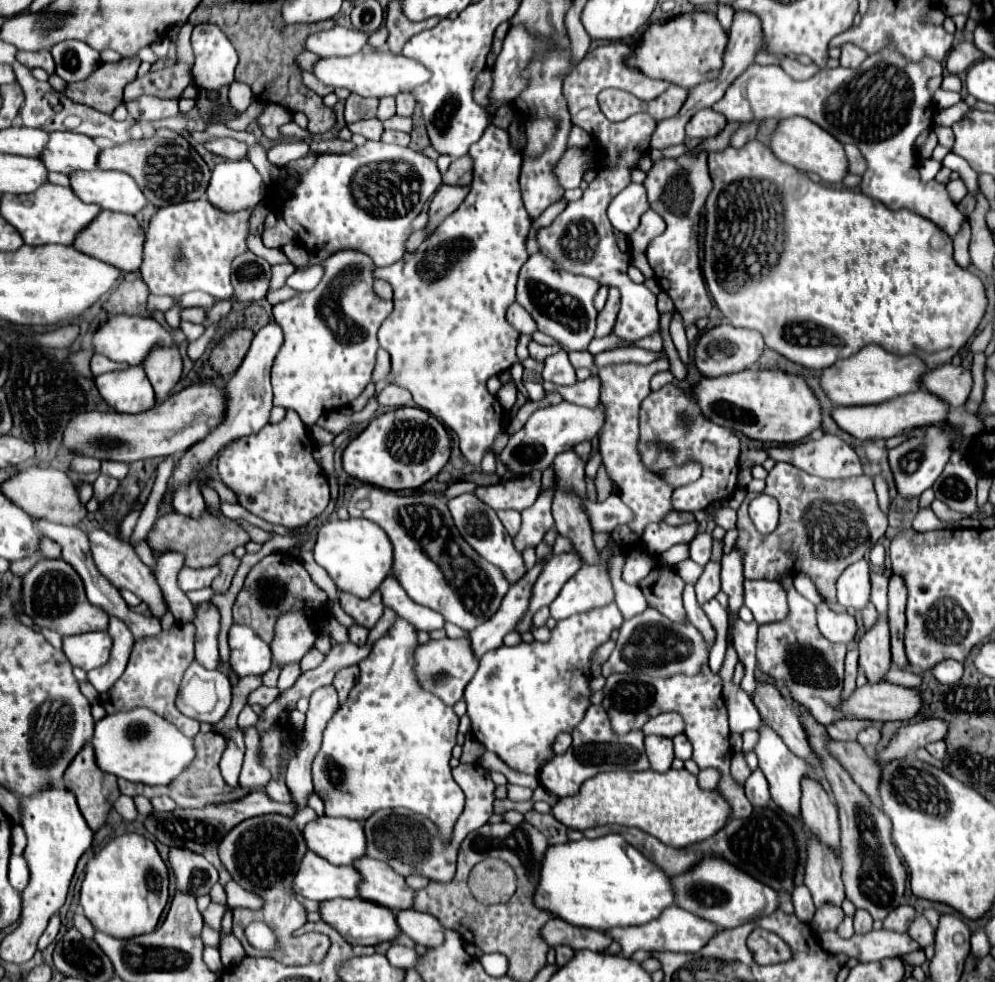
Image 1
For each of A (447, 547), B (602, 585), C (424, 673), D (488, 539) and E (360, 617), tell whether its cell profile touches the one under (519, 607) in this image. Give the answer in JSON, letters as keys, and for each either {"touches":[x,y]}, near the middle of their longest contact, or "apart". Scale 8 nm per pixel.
{"A":{"touches":[494,612]},"B":"apart","C":{"touches":[472,648]},"D":{"touches":[520,578]},"E":"apart"}

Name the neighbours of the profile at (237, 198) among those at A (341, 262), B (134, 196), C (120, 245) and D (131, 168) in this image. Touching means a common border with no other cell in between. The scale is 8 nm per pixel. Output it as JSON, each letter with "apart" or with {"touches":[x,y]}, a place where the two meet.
{"A":"apart","B":"apart","C":"apart","D":{"touches":[208,184]}}

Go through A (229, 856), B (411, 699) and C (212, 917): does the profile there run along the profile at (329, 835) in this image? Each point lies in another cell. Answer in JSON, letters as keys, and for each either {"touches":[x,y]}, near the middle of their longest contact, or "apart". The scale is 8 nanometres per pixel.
{"A":{"touches":[303,841]},"B":{"touches":[341,816]},"C":"apart"}

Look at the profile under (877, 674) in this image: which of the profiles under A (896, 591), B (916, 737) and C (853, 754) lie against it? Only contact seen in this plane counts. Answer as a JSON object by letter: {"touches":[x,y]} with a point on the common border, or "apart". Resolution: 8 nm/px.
{"A":{"touches":[889,639]},"B":"apart","C":"apart"}

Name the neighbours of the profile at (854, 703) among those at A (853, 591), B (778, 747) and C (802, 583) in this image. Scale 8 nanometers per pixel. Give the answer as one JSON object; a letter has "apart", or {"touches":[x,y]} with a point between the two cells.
{"A":"apart","B":"apart","C":"apart"}

